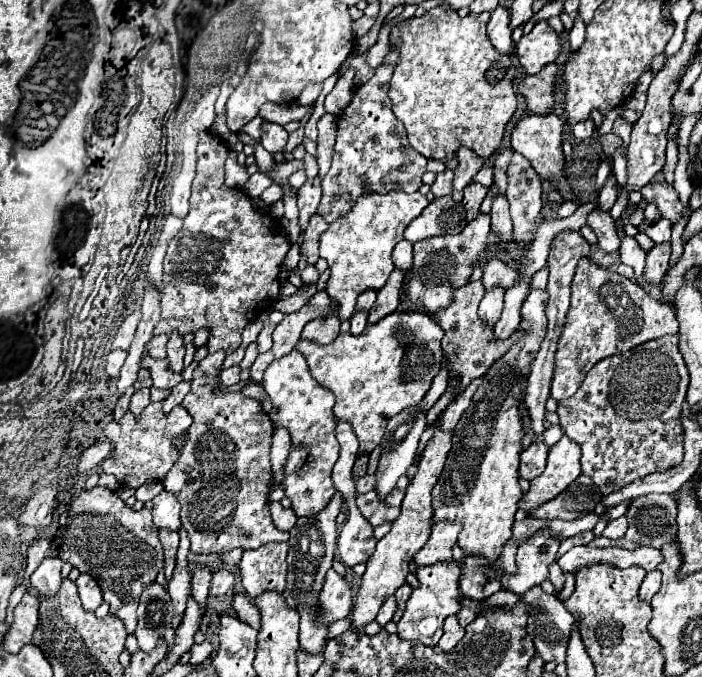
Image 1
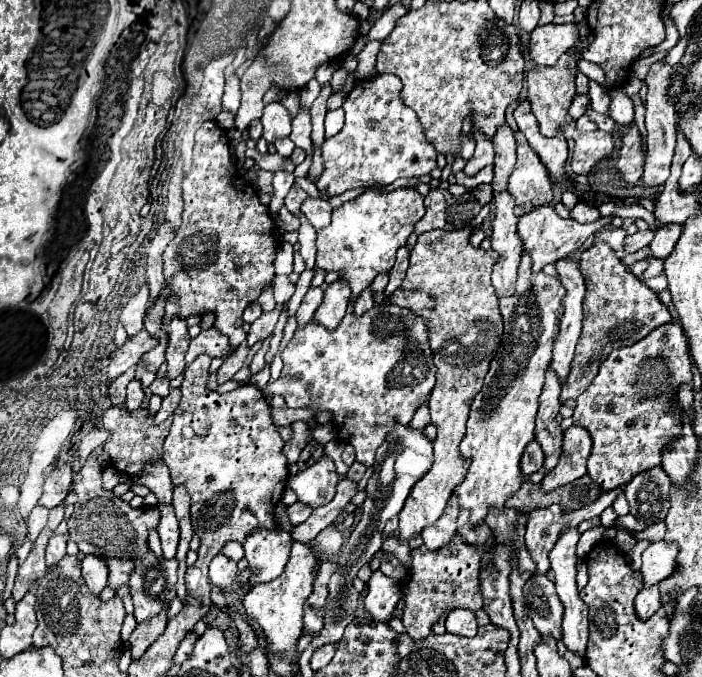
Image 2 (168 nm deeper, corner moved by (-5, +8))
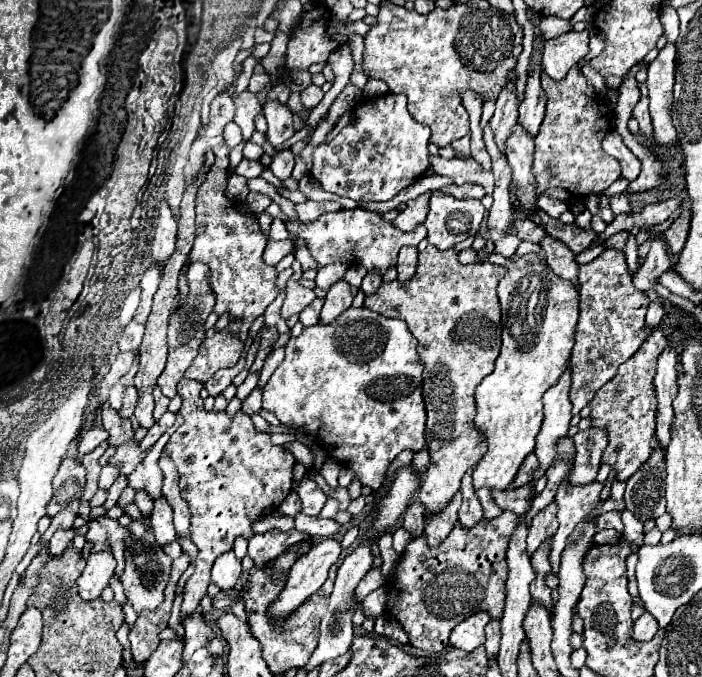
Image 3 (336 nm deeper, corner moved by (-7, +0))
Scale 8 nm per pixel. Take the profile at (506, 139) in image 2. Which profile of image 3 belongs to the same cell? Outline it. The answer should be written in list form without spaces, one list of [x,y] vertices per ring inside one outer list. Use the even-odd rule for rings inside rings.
[[[516,73],[510,75],[510,85],[500,91],[498,99],[496,99],[496,109],[494,115],[490,119],[490,127],[494,131],[494,139],[496,145],[500,147],[500,151],[504,153],[504,141],[508,141],[508,135],[512,133],[512,127],[518,123],[518,99],[516,99]]]

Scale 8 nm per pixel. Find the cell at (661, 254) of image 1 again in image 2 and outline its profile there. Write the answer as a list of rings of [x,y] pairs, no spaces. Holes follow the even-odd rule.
[[[670,223],[670,225],[662,227],[662,229],[654,235],[654,239],[652,239],[652,243],[650,243],[650,249],[652,249],[654,257],[666,259],[666,255],[672,253],[672,249],[674,249],[680,233],[682,233],[682,225],[678,225],[678,223]]]

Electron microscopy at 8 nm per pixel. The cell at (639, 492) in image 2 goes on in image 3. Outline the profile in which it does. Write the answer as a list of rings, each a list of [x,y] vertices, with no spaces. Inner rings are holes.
[[[654,445],[654,453],[632,475],[632,479],[626,481],[626,493],[624,493],[626,509],[640,521],[658,519],[666,513],[664,509],[664,451]]]

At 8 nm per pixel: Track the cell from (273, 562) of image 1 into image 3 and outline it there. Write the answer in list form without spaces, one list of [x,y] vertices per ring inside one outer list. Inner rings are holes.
[[[296,529],[282,533],[282,531],[266,531],[260,535],[254,535],[248,541],[248,557],[252,557],[254,567],[264,567],[270,561],[274,561],[278,555],[282,555],[288,547],[292,547],[294,543],[306,539],[306,533],[300,533]]]

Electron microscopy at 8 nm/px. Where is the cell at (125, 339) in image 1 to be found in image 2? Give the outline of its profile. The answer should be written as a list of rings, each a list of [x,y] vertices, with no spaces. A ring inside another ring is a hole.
[[[142,285],[140,291],[126,303],[126,309],[124,309],[124,315],[122,315],[122,323],[128,331],[128,335],[136,335],[138,331],[144,329],[144,323],[142,323],[142,317],[148,309],[148,285]]]

